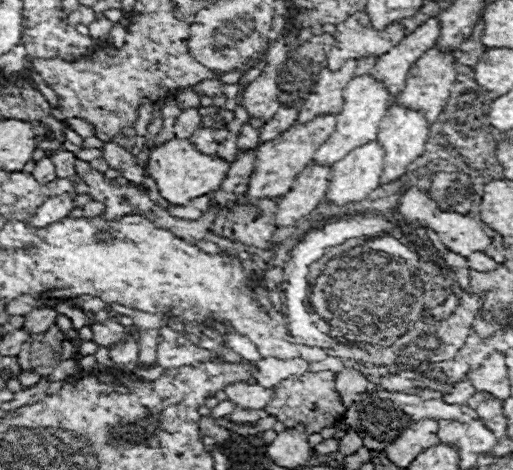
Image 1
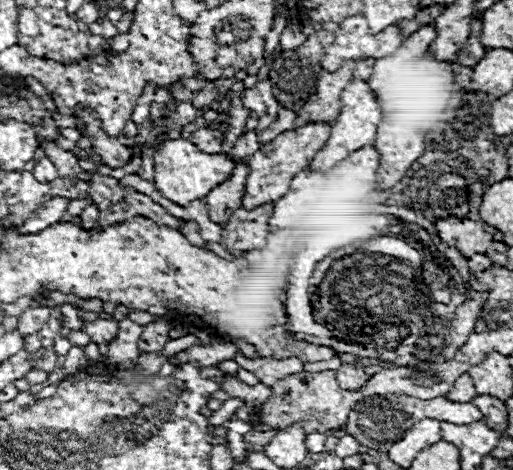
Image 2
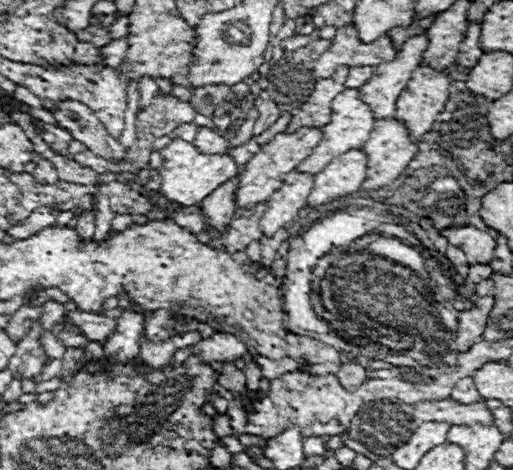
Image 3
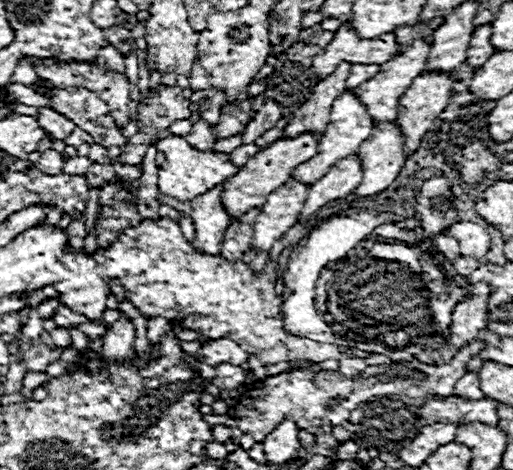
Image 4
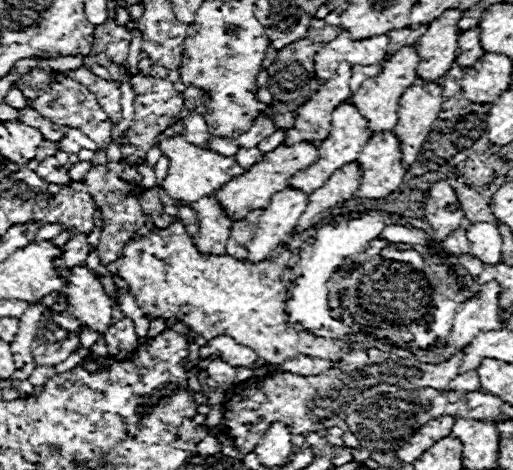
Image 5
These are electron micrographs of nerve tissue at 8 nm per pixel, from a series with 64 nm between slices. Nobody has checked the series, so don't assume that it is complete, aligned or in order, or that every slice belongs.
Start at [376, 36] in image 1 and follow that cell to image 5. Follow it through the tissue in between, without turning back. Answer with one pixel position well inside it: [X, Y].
[371, 51]

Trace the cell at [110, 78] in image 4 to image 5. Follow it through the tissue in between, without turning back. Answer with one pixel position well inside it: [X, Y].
[108, 94]

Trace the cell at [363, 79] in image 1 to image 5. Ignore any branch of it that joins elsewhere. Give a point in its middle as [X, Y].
[350, 132]

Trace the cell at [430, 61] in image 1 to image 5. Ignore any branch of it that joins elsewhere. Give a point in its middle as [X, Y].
[421, 103]

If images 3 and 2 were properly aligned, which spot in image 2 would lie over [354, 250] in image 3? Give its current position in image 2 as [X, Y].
[359, 252]

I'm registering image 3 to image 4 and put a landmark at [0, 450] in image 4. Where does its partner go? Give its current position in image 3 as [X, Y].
[2, 451]

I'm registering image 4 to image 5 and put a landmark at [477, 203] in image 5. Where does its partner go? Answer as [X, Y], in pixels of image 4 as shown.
[468, 202]

